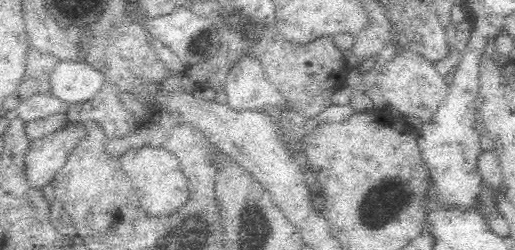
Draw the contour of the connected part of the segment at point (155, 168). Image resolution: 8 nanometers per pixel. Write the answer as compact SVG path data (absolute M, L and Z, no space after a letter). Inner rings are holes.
M152 146L130 148L118 158L118 166L128 176L130 184L134 186L134 190L136 190L140 202L142 202L142 210L148 216L168 214L168 212L176 210L188 196L186 178L180 172L178 160L170 152L166 152L162 148L152 148Z

